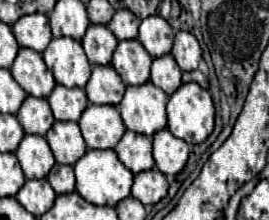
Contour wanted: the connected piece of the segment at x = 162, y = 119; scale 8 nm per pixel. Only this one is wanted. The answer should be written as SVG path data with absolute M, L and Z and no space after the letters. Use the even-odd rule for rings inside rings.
M147 81L143 85L129 85L117 109L129 131L151 137L153 133L167 127L167 101L169 95Z

